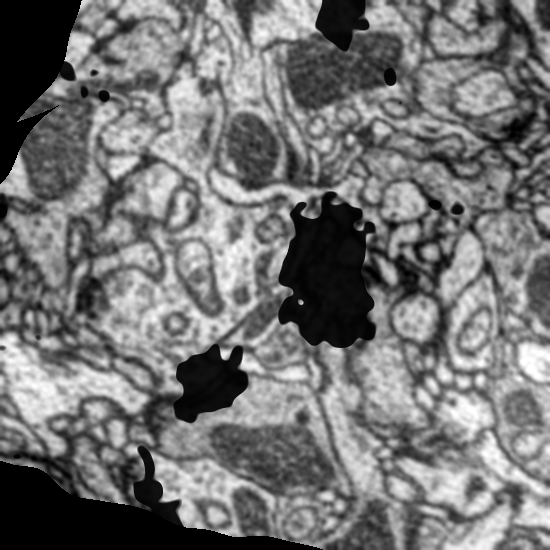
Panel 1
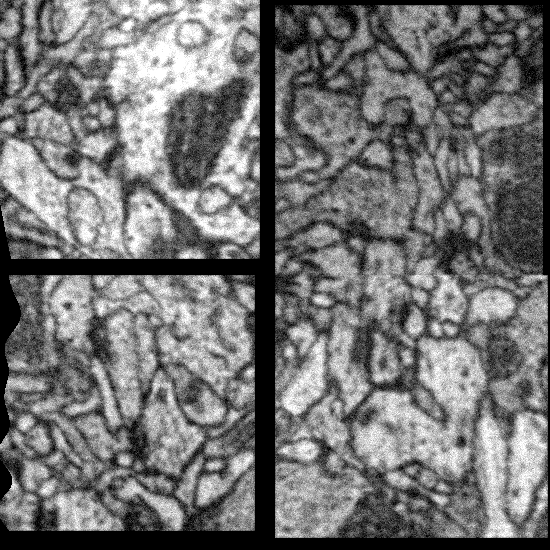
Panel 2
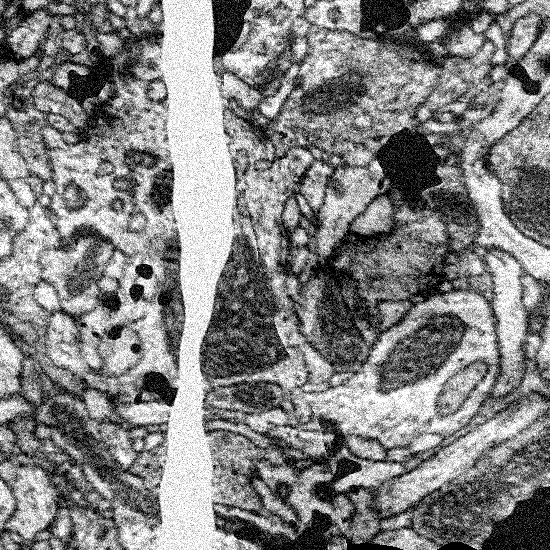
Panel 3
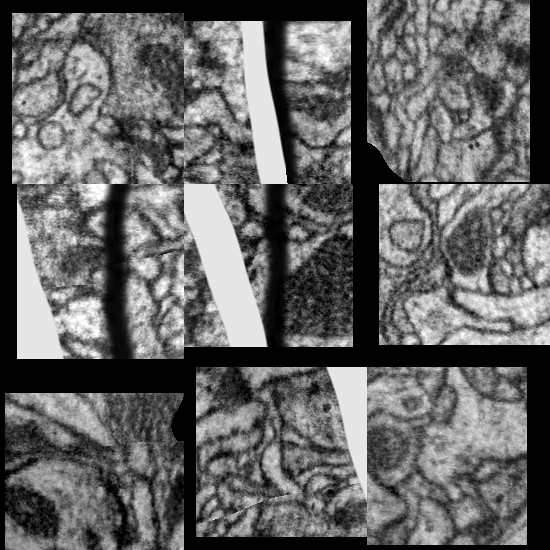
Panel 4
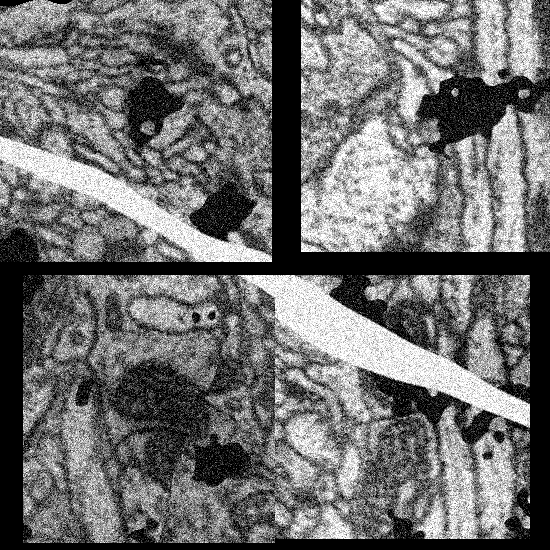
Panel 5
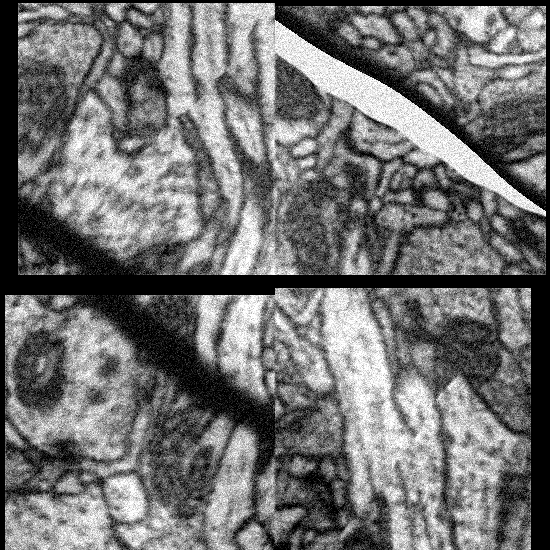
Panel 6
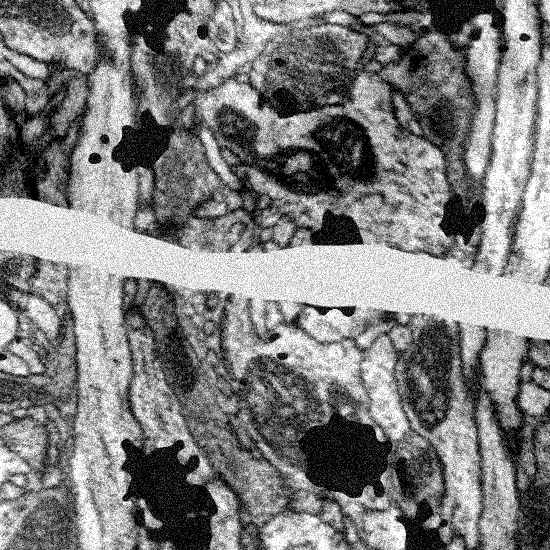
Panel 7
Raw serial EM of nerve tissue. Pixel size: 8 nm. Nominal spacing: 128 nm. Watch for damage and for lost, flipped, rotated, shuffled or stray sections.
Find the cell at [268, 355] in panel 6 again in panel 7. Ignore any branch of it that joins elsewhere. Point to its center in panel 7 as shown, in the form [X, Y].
[545, 378]

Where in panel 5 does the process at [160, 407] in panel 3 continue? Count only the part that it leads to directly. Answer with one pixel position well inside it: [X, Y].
[50, 453]

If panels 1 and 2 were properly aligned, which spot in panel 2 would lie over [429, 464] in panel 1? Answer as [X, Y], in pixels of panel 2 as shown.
[454, 458]

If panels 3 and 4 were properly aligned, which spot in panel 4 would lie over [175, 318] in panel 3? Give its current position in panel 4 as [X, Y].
[334, 321]

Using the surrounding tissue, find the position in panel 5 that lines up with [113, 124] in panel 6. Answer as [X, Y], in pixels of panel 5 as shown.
[388, 116]

